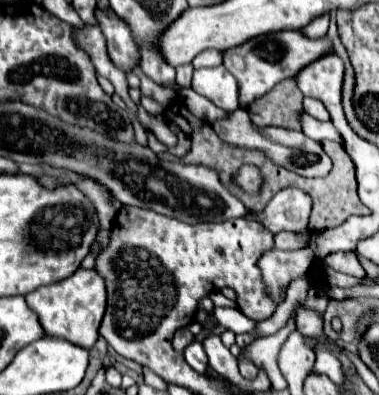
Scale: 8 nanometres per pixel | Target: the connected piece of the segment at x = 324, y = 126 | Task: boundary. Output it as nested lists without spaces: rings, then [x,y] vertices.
[[[308,113],[302,115],[302,131],[314,141],[330,139],[330,141],[336,141],[336,143],[344,145],[342,143],[342,135],[336,131],[336,127],[332,123],[322,123],[322,121],[314,119],[314,117],[310,117]]]

